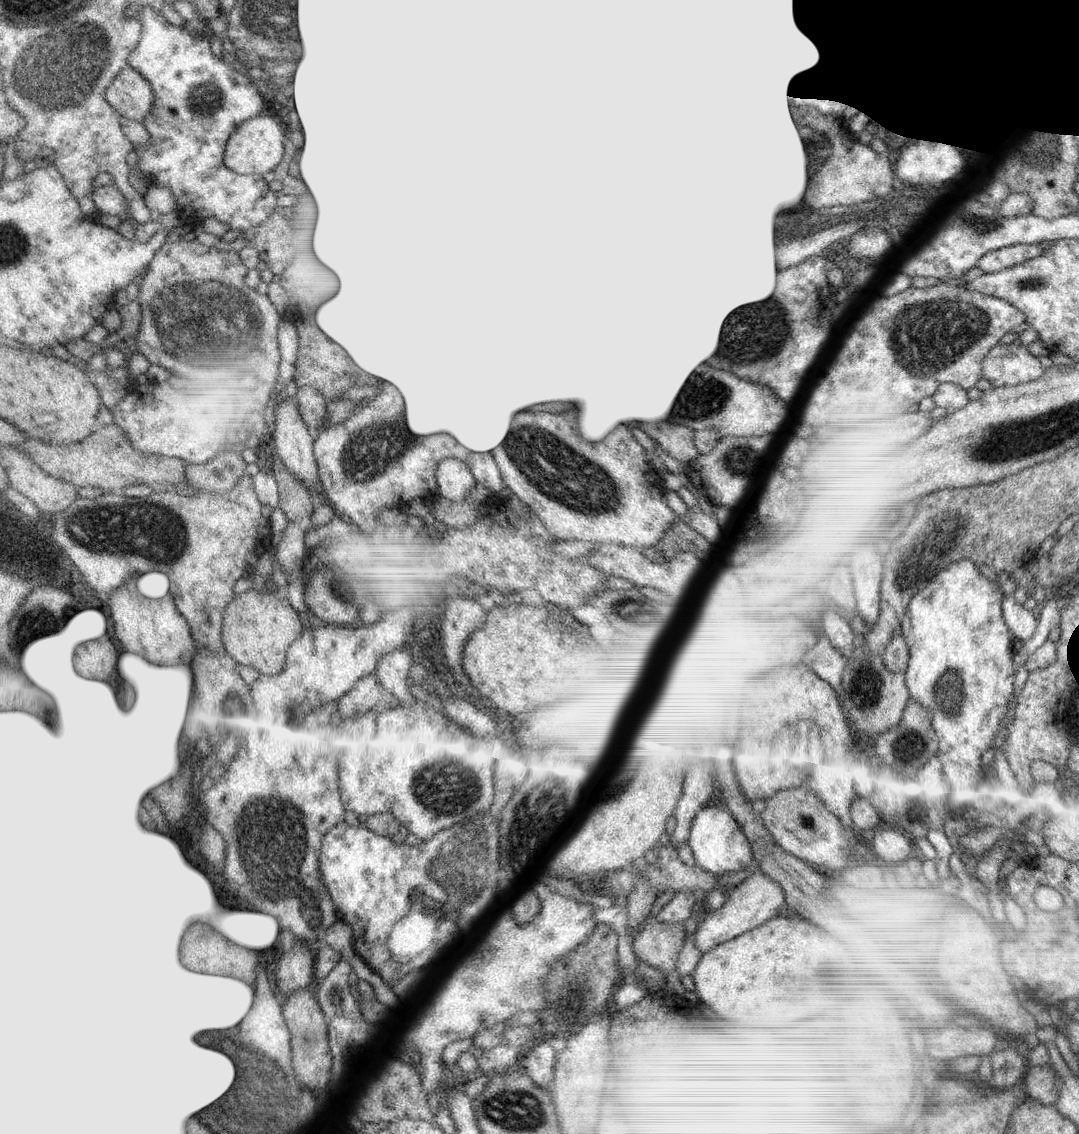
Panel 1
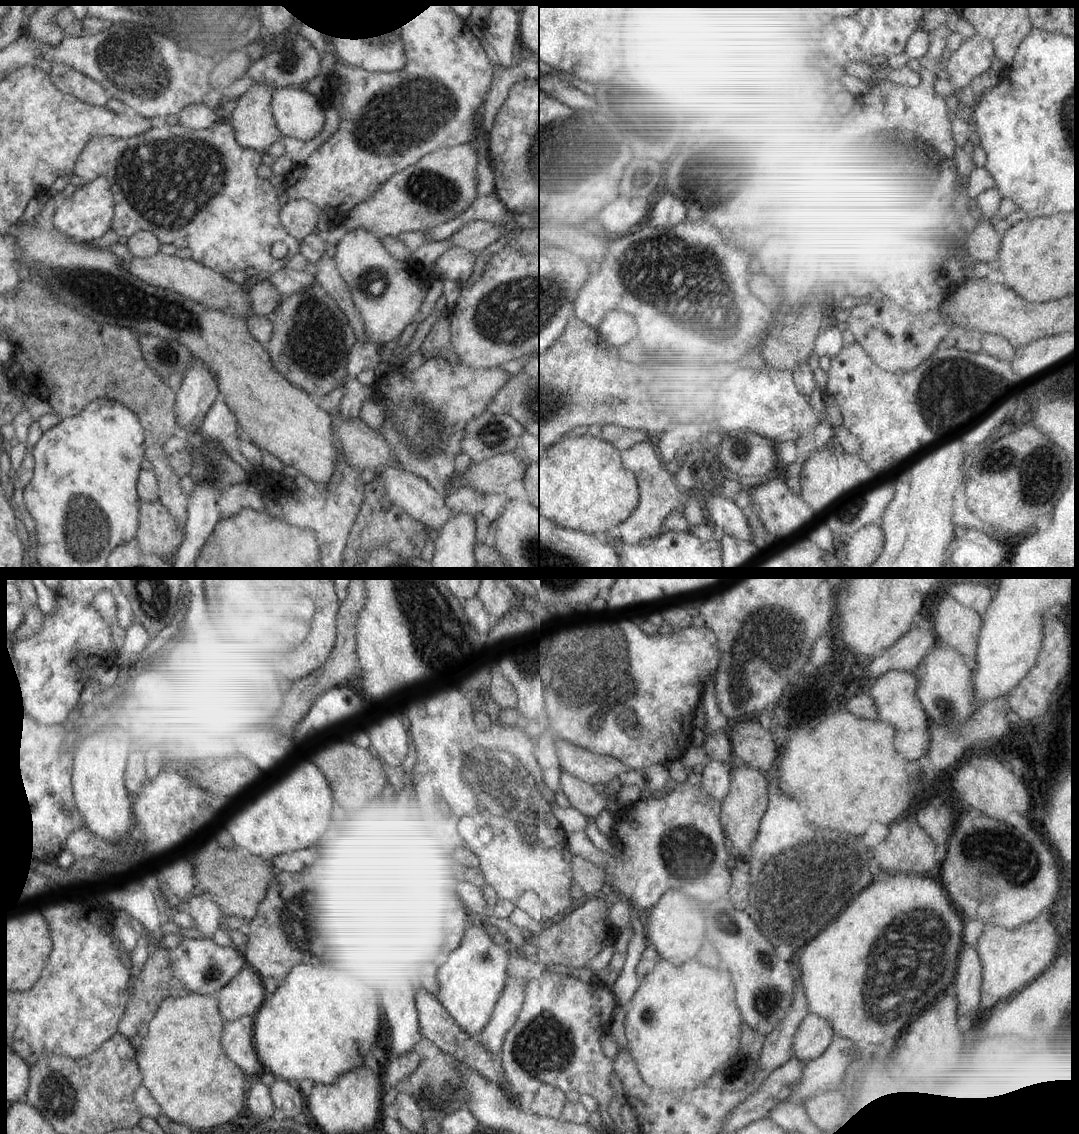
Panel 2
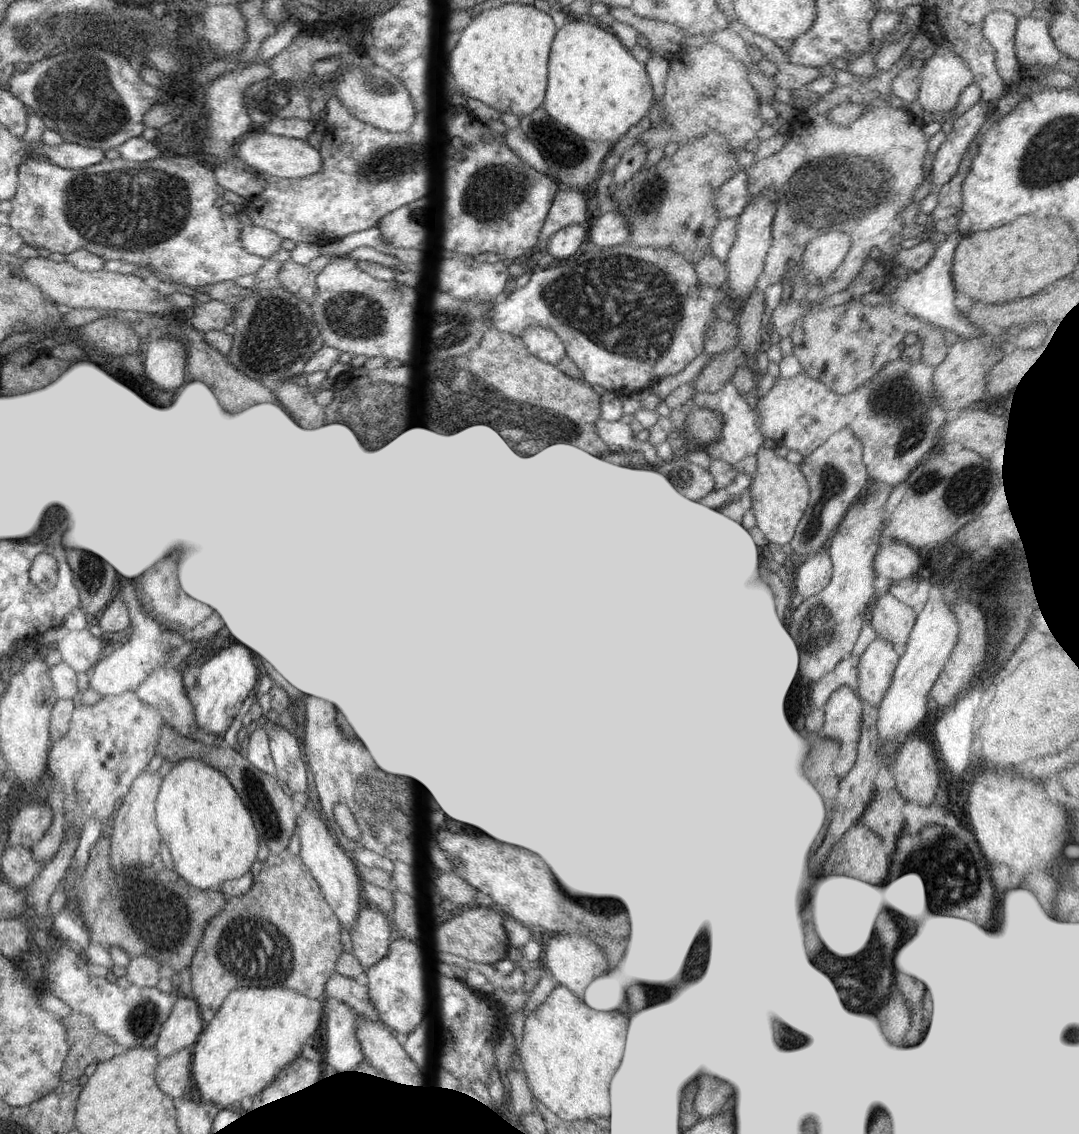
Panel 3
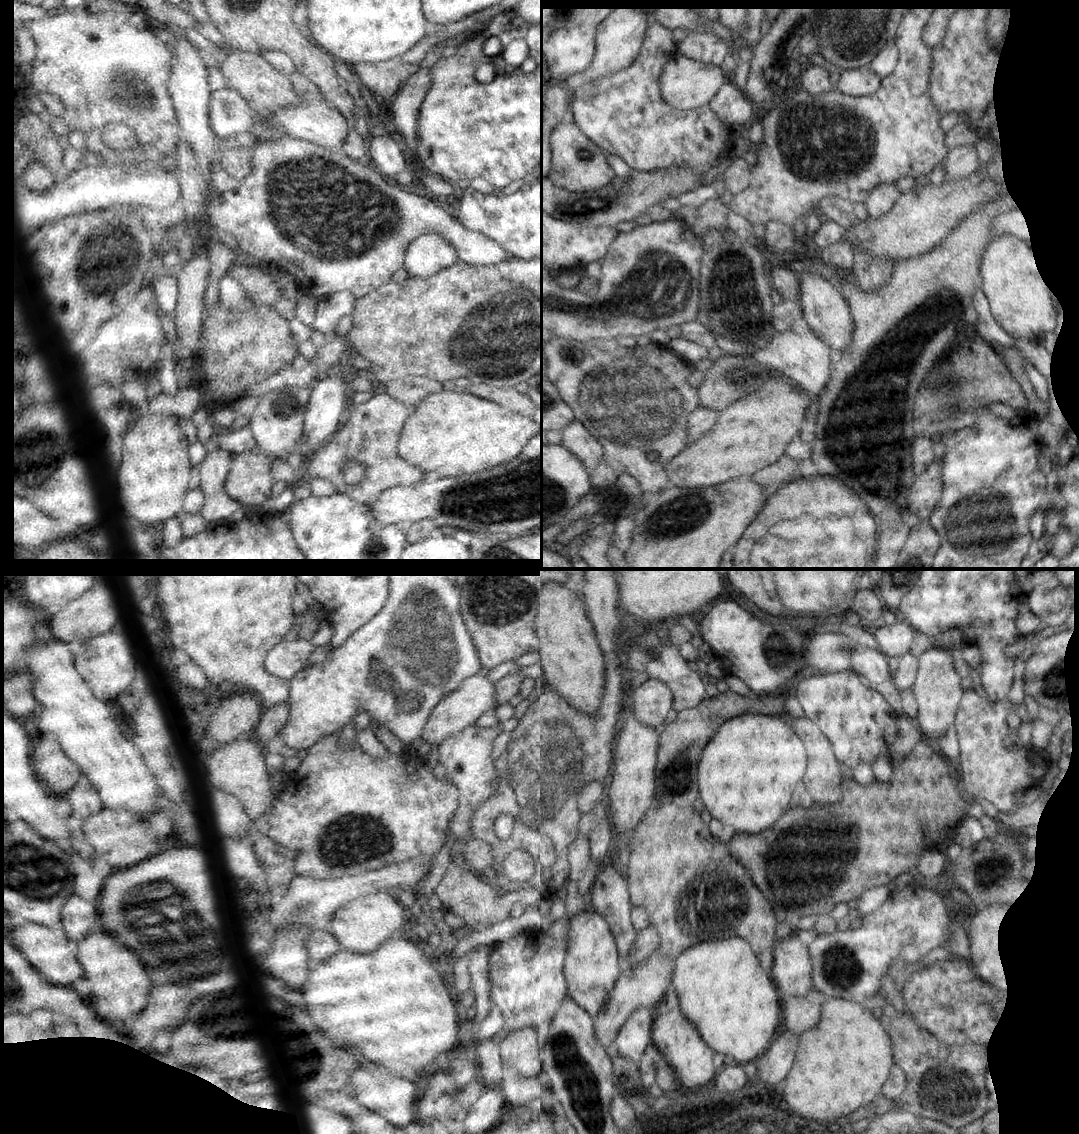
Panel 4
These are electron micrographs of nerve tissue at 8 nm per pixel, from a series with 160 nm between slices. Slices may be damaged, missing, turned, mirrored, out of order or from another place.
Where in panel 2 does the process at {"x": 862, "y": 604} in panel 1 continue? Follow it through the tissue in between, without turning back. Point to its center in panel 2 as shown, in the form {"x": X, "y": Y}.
{"x": 199, "y": 391}

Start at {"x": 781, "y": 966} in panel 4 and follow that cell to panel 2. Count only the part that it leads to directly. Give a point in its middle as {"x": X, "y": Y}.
{"x": 244, "y": 996}

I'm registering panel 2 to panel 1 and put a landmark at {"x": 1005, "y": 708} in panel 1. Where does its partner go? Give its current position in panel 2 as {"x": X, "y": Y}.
{"x": 32, "y": 529}

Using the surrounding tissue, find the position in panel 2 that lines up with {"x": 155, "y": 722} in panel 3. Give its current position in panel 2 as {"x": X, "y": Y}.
{"x": 234, "y": 762}

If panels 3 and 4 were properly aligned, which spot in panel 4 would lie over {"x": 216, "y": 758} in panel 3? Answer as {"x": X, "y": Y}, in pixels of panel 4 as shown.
{"x": 738, "y": 707}

